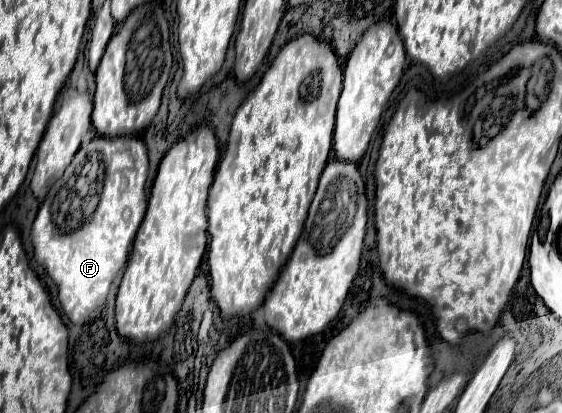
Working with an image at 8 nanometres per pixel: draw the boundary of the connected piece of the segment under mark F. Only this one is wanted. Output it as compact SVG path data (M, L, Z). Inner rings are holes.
M97 136L89 144L79 148L79 152L75 154L73 162L67 166L63 176L73 176L73 172L81 168L81 160L85 160L89 152L101 152L101 156L105 156L105 168L109 168L109 172L105 172L105 192L101 192L101 204L97 204L97 212L93 212L93 220L89 220L89 224L85 224L81 232L73 232L73 236L57 236L57 232L53 232L53 220L49 220L49 200L43 200L31 230L35 258L41 266L45 266L47 274L57 284L61 308L71 322L89 320L91 316L85 316L85 314L105 304L109 286L117 276L117 272L125 266L135 232L147 210L145 180L147 180L149 162L147 162L145 144L133 136L127 136L127 138ZM123 150L129 150L133 158L131 170L111 166L113 154Z

